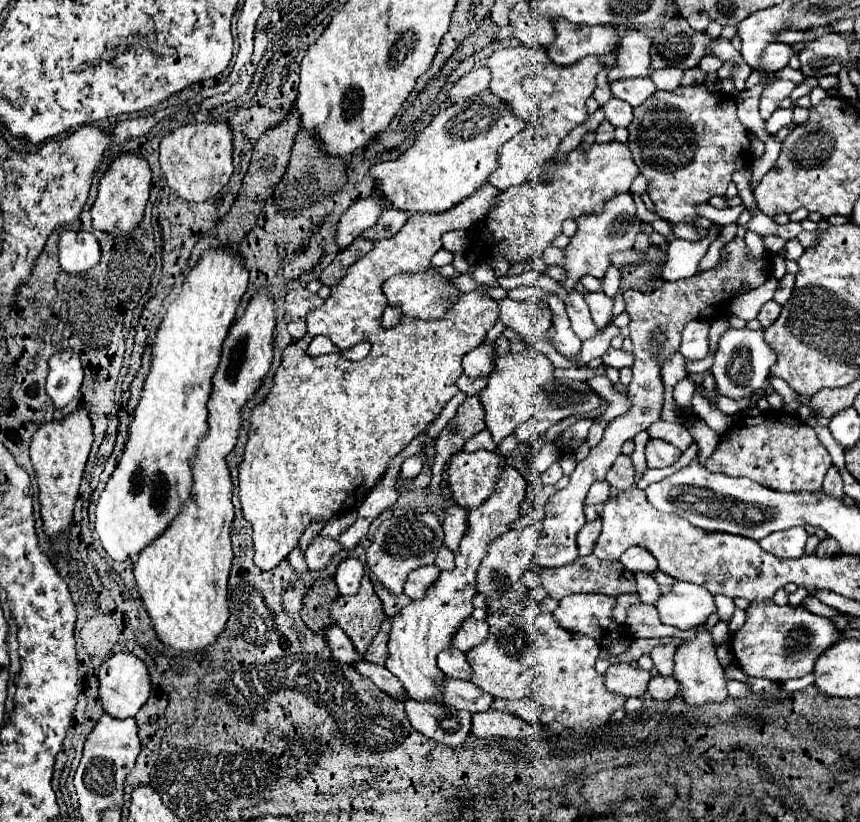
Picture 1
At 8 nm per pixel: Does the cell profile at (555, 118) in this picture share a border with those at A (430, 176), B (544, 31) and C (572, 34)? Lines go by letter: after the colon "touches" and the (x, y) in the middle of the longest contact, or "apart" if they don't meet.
A: touches (511, 138)
B: touches (531, 47)
C: touches (569, 64)

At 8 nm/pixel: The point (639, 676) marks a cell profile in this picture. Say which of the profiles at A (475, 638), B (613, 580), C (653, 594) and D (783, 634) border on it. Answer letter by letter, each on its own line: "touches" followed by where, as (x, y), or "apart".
A: apart
B: apart
C: apart
D: apart

